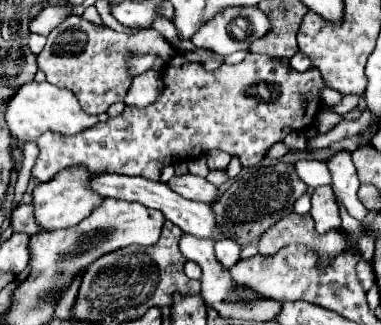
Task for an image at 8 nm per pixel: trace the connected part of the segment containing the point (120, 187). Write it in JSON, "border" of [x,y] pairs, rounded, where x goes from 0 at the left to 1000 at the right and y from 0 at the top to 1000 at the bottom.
{"border":[[[268,535],[257,548],[241,554],[241,585],[257,585],[257,597],[278,603],[278,609],[304,609],[304,615],[341,615],[341,622],[367,622],[388,640],[404,640],[404,646],[420,646],[430,658],[436,677],[457,683],[462,695],[478,702],[478,714],[488,720],[504,720],[514,732],[546,732],[546,738],[588,738],[588,732],[604,732],[593,726],[572,683],[567,683],[567,665],[556,652],[556,634],[546,628],[530,628],[530,622],[504,622],[504,615],[488,615],[478,609],[472,597],[462,597],[457,585],[446,585],[436,566],[425,560],[404,560],[404,554],[378,554],[378,548],[336,548],[336,542],[315,542],[315,535]]]}

